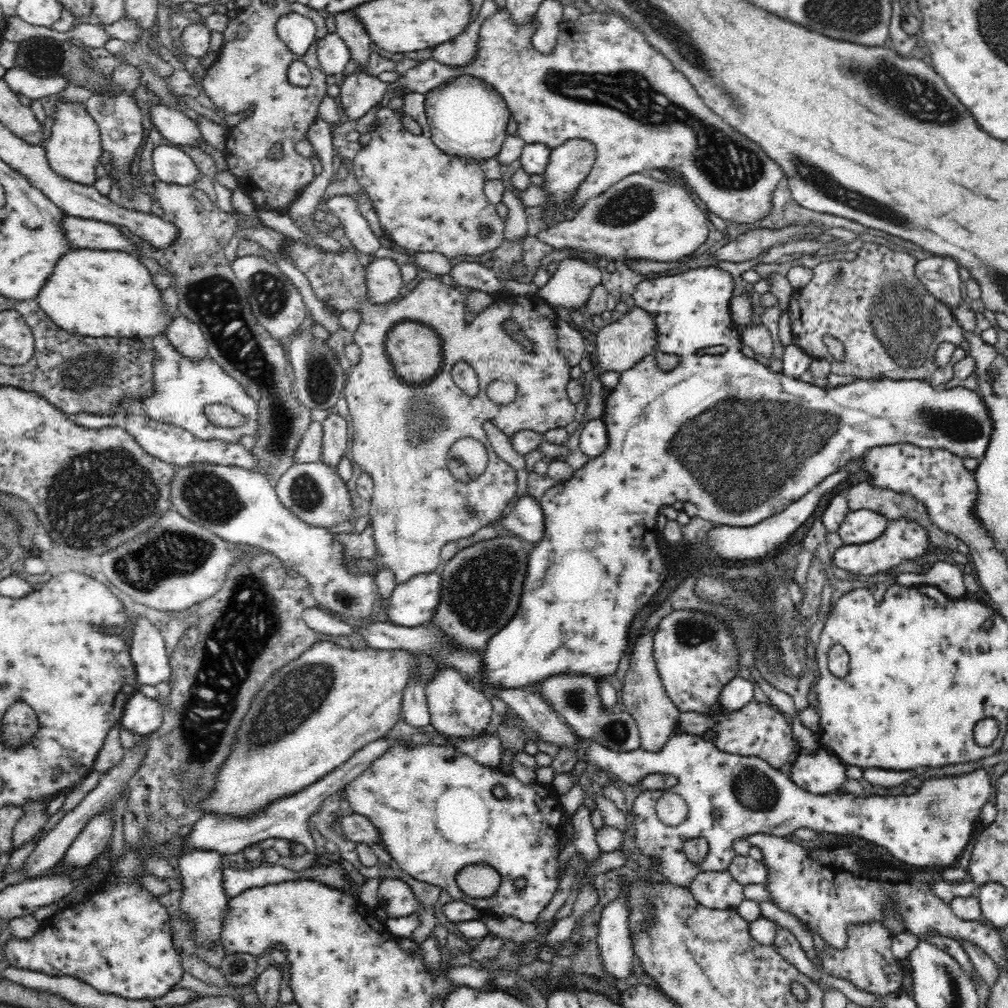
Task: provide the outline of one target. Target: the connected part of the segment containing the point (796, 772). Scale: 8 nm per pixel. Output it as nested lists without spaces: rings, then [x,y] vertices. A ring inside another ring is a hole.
[[[822,746],[811,755],[801,754],[797,758],[790,779],[811,794],[829,796],[842,791],[848,780],[847,767],[838,755]]]

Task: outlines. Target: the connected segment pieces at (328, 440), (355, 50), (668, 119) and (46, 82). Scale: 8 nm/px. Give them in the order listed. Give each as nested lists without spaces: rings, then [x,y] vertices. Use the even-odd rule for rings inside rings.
[[[336,411],[328,415],[323,425],[321,461],[330,468],[338,468],[348,448],[346,419]]]
[[[348,11],[335,13],[335,33],[348,47],[350,58],[357,68],[366,68],[373,63],[373,53],[370,49],[372,41],[367,35],[365,28]]]
[[[505,7],[498,11],[497,13],[490,15],[487,19],[484,19],[480,28],[480,40],[478,40],[478,56],[474,62],[470,62],[466,68],[447,68],[443,64],[436,62],[434,59],[426,59],[417,66],[414,66],[407,70],[403,75],[400,75],[395,81],[387,83],[387,89],[385,94],[390,94],[390,92],[396,92],[396,90],[403,92],[419,92],[426,94],[429,90],[437,87],[441,82],[448,80],[449,78],[466,73],[468,75],[474,75],[474,77],[480,77],[484,81],[490,83],[494,86],[498,93],[506,99],[508,103],[508,108],[514,119],[518,121],[517,133],[522,137],[522,140],[526,143],[542,143],[548,148],[552,148],[562,144],[566,141],[575,142],[577,140],[588,140],[593,143],[596,149],[596,160],[592,165],[592,169],[589,172],[584,183],[581,185],[580,191],[578,193],[577,202],[575,203],[575,208],[580,210],[592,196],[598,196],[598,194],[610,189],[612,186],[616,185],[620,180],[627,178],[630,174],[647,174],[656,168],[663,170],[668,170],[671,175],[684,178],[689,186],[694,192],[698,194],[700,200],[706,205],[713,214],[720,216],[724,221],[730,220],[732,222],[738,222],[739,224],[746,224],[746,222],[756,222],[760,218],[764,218],[770,208],[772,208],[772,196],[776,186],[780,183],[782,178],[785,178],[785,173],[782,171],[782,167],[774,161],[774,159],[768,156],[768,153],[762,149],[760,144],[750,140],[745,134],[741,134],[732,128],[725,120],[722,120],[713,110],[710,110],[704,101],[699,97],[699,94],[694,90],[694,87],[690,84],[690,81],[678,70],[676,70],[672,63],[659,52],[656,52],[644,38],[638,29],[630,28],[630,24],[626,24],[622,17],[610,16],[609,13],[593,12],[590,16],[586,16],[586,44],[584,44],[584,34],[582,30],[578,32],[570,32],[568,28],[564,28],[564,23],[562,25],[562,32],[558,34],[558,42],[556,42],[556,48],[550,56],[545,54],[540,54],[532,46],[532,35],[537,28],[539,20],[534,20],[526,26],[516,26],[510,20],[509,14]]]
[[[21,68],[8,69],[4,80],[15,95],[29,98],[30,102],[48,94],[56,94],[69,84],[63,77],[36,76]]]

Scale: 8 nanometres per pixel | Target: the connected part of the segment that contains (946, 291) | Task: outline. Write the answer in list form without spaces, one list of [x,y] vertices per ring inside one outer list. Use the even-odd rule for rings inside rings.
[[[932,256],[919,260],[913,268],[913,275],[928,294],[944,305],[960,307],[962,292],[955,260],[947,256]]]

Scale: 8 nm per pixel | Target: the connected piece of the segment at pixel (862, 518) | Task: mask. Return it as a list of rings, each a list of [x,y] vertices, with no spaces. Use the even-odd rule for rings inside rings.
[[[867,508],[850,511],[837,530],[844,545],[864,544],[876,540],[886,528],[888,517]]]

